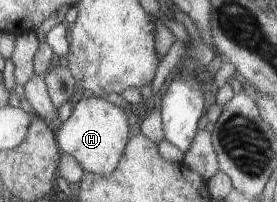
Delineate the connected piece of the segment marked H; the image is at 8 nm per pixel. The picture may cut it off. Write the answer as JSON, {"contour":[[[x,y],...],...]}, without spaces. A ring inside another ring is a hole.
{"contour":[[[93,95],[80,99],[74,105],[55,136],[60,151],[74,158],[85,172],[105,176],[112,173],[122,155],[128,139],[128,121],[118,105],[111,104],[100,95]]]}

